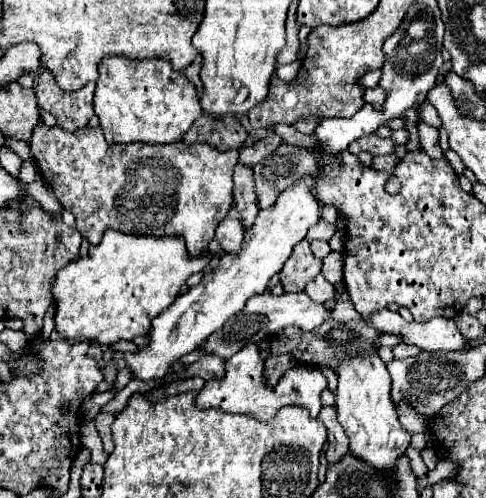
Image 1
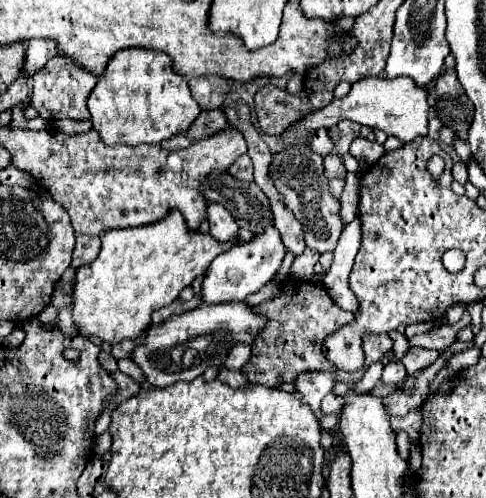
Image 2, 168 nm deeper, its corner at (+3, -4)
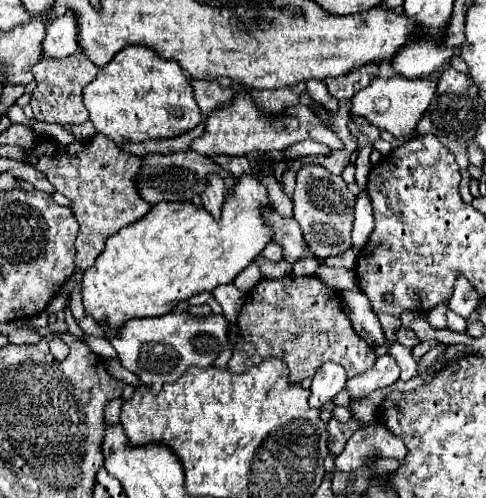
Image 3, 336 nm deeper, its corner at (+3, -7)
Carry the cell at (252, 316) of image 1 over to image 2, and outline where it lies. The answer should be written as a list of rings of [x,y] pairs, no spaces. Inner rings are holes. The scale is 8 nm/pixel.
[[[248,303],[200,305],[194,311],[174,315],[160,325],[150,325],[144,345],[134,349],[132,361],[144,371],[146,381],[154,387],[168,387],[176,381],[192,381],[208,367],[222,367],[234,345],[252,345],[258,333],[266,327],[266,321],[266,315],[260,315]]]

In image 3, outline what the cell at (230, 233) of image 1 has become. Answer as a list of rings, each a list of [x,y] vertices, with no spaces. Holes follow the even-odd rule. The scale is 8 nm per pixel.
[[[208,174],[208,176],[206,176],[206,188],[204,188],[204,192],[202,192],[204,208],[206,208],[212,216],[220,216],[224,198],[226,198],[224,178],[218,176],[218,174]]]

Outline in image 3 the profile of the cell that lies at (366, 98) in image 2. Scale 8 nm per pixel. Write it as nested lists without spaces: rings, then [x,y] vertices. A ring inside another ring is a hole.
[[[392,76],[388,80],[376,78],[352,98],[352,114],[362,116],[374,126],[388,130],[396,138],[414,136],[414,126],[418,124],[430,100],[434,98],[434,92],[436,92],[436,82],[428,78],[414,78],[414,80],[404,76]]]

